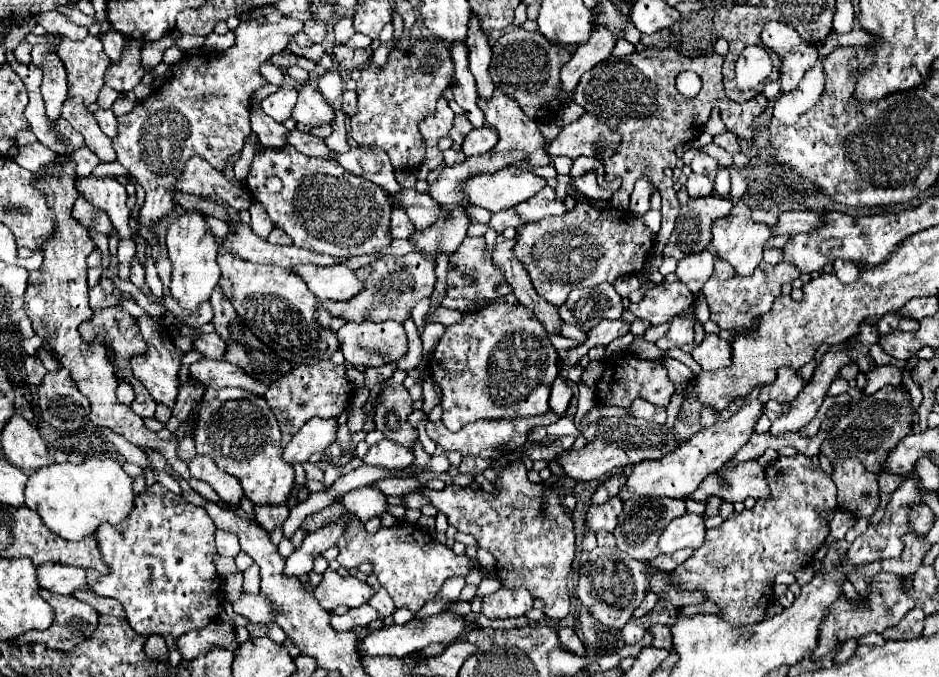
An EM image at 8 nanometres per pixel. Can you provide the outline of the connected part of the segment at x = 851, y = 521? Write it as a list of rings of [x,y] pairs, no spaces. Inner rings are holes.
[[[839,509],[830,522],[830,534],[837,540],[844,539],[847,531],[856,523],[856,517],[851,517],[849,512]]]

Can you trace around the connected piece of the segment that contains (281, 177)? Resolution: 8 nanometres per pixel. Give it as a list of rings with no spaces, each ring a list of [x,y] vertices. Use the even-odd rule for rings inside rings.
[[[291,145],[263,149],[253,157],[243,187],[263,203],[273,225],[281,227],[301,249],[349,259],[383,251],[391,243],[389,195],[379,185],[347,173],[335,161],[307,157]]]

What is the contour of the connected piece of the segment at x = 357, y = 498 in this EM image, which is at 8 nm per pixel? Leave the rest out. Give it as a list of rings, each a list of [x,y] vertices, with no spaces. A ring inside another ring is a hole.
[[[377,487],[353,489],[345,493],[341,503],[345,505],[345,513],[349,513],[349,517],[357,517],[363,523],[373,517],[381,517],[389,507],[387,495],[381,493]]]

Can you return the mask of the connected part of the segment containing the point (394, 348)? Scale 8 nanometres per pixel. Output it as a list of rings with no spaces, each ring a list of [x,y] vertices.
[[[361,321],[361,323],[346,323],[340,330],[340,349],[349,365],[357,367],[381,367],[387,363],[397,363],[407,355],[407,337],[405,329],[397,321]]]

